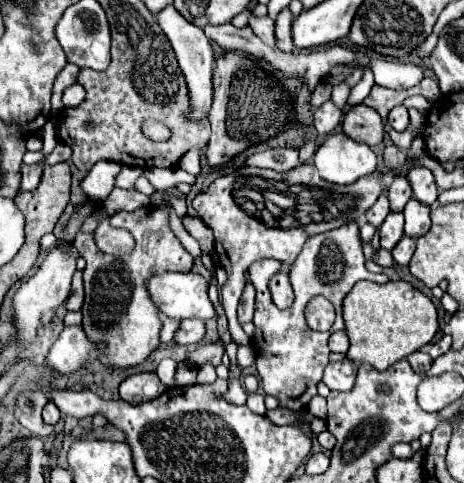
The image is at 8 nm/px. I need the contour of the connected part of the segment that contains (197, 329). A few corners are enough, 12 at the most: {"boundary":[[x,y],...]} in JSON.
{"boundary":[[182,320],[174,334],[176,344],[202,342],[202,320]]}

